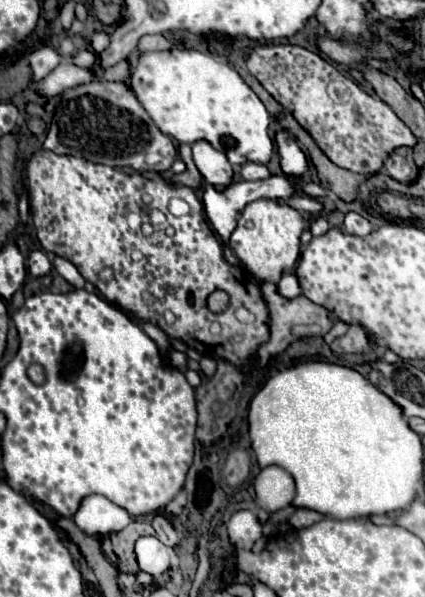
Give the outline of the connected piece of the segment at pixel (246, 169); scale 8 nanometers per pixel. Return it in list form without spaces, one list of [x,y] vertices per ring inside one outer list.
[[[247,162],[241,166],[241,176],[243,176],[243,180],[263,180],[269,176],[269,170],[263,164]]]

